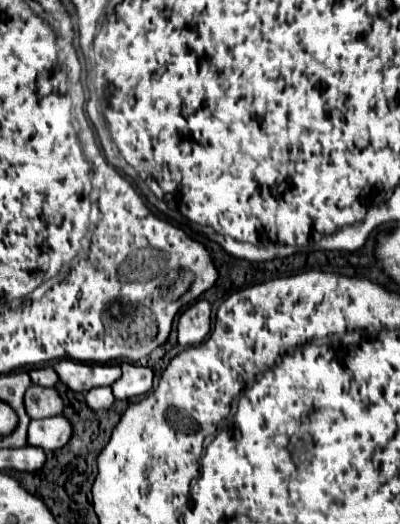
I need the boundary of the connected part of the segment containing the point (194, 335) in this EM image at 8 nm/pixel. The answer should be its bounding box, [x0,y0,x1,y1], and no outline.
[177,299,211,346]

